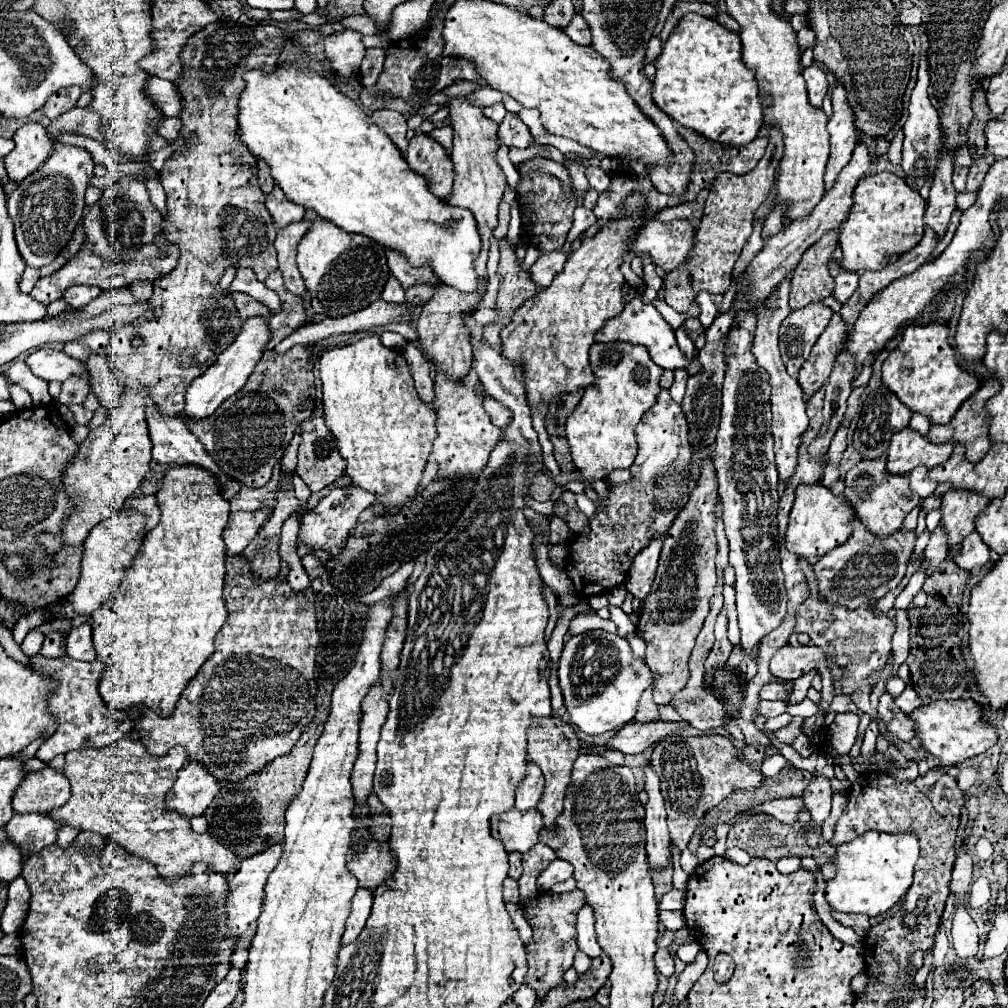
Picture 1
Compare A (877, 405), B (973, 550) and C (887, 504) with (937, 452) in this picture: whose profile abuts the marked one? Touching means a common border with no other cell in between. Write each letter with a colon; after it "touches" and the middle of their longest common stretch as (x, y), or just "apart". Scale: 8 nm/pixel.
A: touches (891, 438)
B: apart
C: touches (892, 474)

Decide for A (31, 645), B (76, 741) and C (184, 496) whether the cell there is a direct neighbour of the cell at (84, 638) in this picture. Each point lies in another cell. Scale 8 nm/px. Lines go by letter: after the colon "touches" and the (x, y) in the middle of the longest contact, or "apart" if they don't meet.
A: apart
B: touches (81, 660)
C: touches (92, 640)

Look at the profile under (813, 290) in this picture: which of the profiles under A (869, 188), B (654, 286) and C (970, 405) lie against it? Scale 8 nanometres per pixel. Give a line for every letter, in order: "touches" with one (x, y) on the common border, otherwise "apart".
A: touches (839, 235)
B: apart
C: apart

